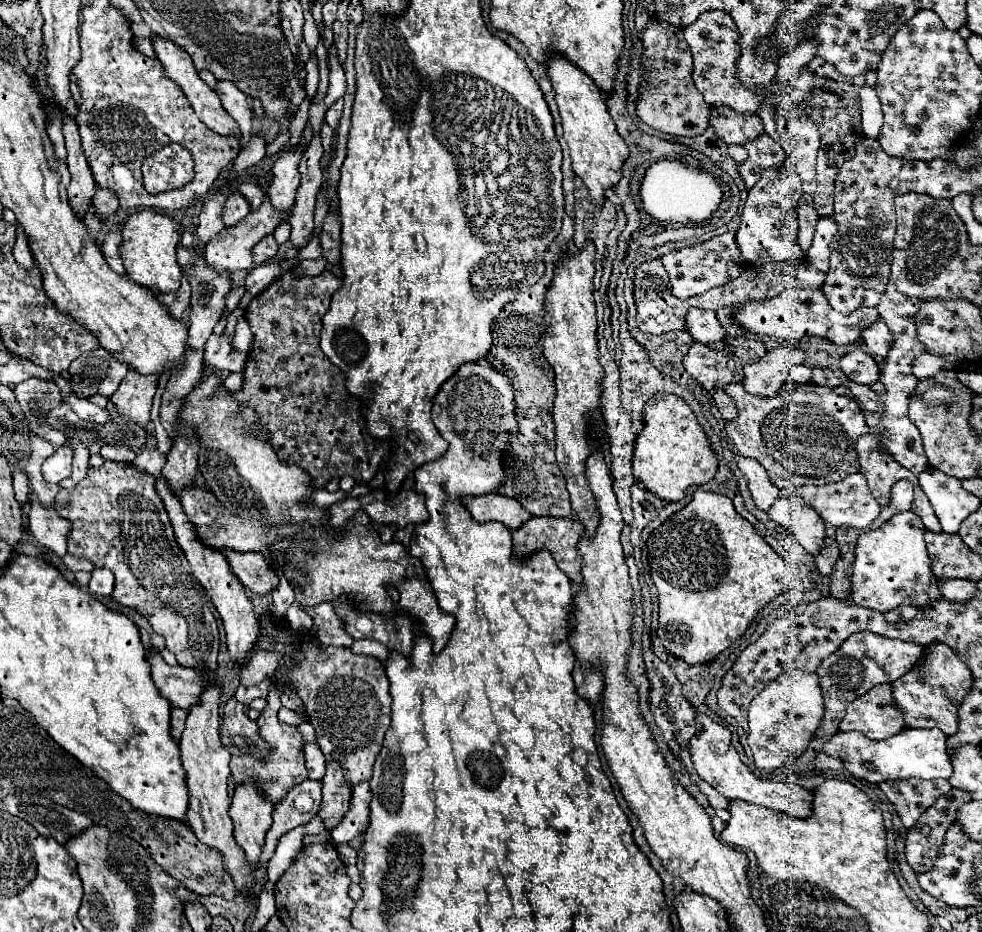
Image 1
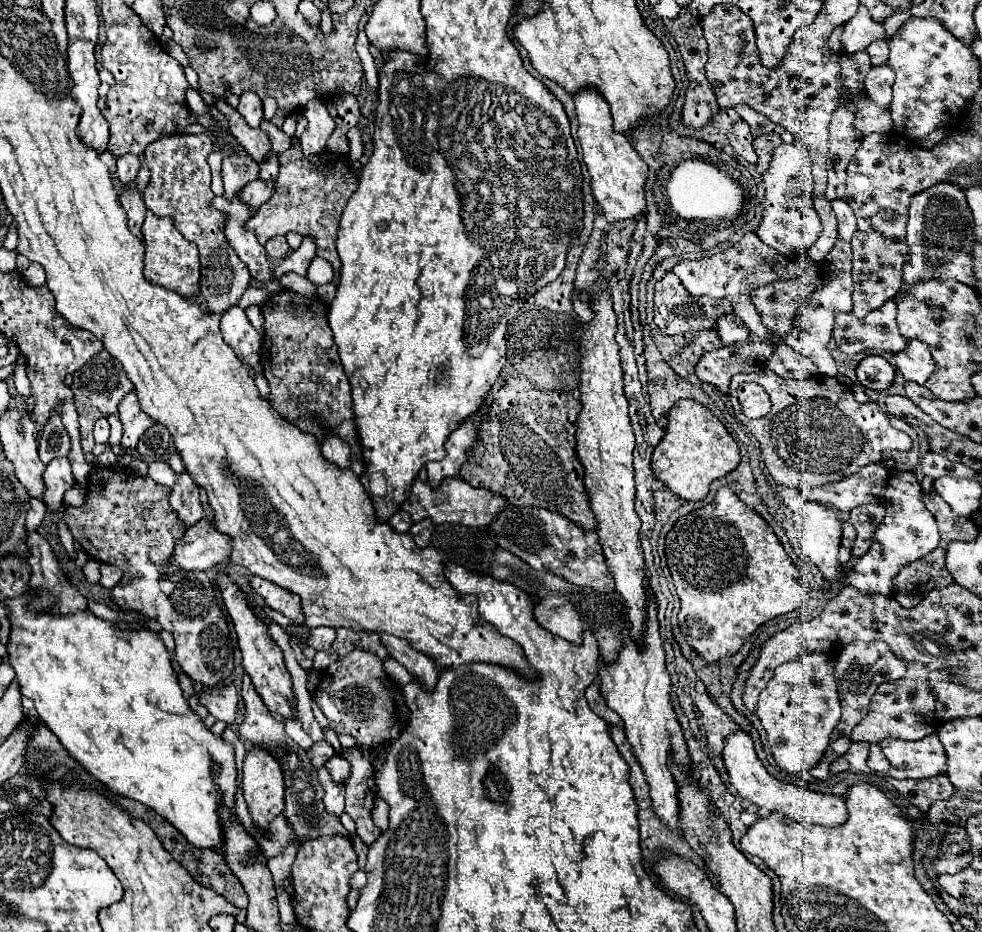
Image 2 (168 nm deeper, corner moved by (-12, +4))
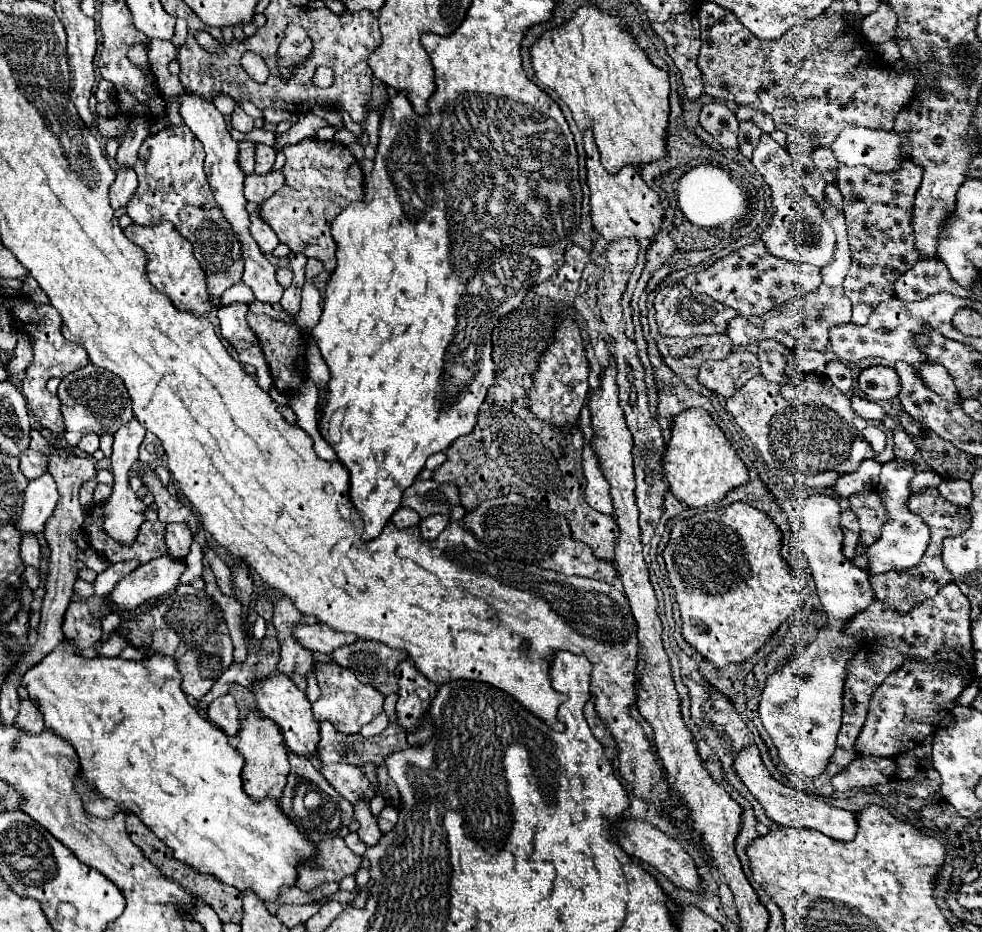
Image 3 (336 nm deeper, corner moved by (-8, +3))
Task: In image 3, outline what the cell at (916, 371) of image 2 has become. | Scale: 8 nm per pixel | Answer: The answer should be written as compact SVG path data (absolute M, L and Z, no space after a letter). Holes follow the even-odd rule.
M926 361L918 367L918 377L924 381L924 385L928 389L932 389L934 393L950 399L950 401L960 401L956 395L956 385L952 381L952 377L946 373L946 369L938 363Z

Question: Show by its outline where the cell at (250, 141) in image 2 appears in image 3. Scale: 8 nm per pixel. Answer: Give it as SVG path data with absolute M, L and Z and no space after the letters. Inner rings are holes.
M256 143L256 173L270 173L276 151L264 143Z

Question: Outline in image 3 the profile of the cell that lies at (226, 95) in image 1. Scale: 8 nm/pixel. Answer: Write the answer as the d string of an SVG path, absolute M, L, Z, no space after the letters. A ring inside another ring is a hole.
M236 107L232 113L232 127L242 133L250 133L254 129L254 119L250 115L246 115L240 107Z

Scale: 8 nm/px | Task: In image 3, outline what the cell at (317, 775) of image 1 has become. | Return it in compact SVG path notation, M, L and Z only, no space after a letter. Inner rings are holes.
M330 763L320 769L324 779L350 803L356 803L358 797L374 797L374 791L370 787L370 781L356 765L346 763Z

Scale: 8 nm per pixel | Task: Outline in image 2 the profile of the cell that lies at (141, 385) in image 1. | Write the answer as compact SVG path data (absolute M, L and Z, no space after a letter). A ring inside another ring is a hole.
M130 392L126 396L126 400L120 402L118 412L120 412L122 430L124 430L120 446L122 446L122 450L126 450L128 454L132 454L136 450L136 444L138 444L140 436L154 424L154 420L150 420L150 416L140 410L136 392Z

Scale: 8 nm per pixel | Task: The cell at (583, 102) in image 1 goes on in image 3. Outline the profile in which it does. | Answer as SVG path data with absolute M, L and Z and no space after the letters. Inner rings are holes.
M584 129L584 151L586 151L586 169L588 169L588 187L590 187L590 215L594 229L606 239L616 241L622 237L634 239L652 239L662 223L664 209L660 207L658 195L644 183L634 165L622 167L618 173L610 173L602 167L598 149L594 145L592 129Z

